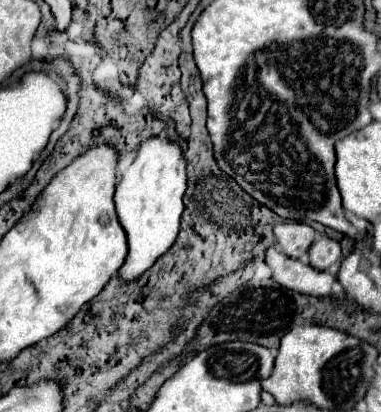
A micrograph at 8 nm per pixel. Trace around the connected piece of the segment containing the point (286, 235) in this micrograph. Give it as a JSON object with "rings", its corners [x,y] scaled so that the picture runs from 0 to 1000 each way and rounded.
{"rings":[[[743,539],[717,553],[732,607],[759,626],[806,626],[806,607],[827,583],[827,558],[795,539]]]}

